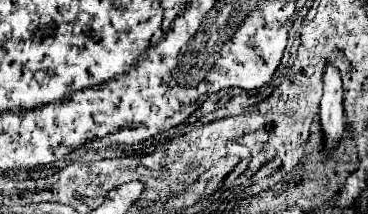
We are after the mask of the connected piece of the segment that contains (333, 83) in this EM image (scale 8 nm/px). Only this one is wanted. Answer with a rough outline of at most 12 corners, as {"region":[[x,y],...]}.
{"region":[[326,63],[320,123],[326,151],[344,131],[342,79]]}

